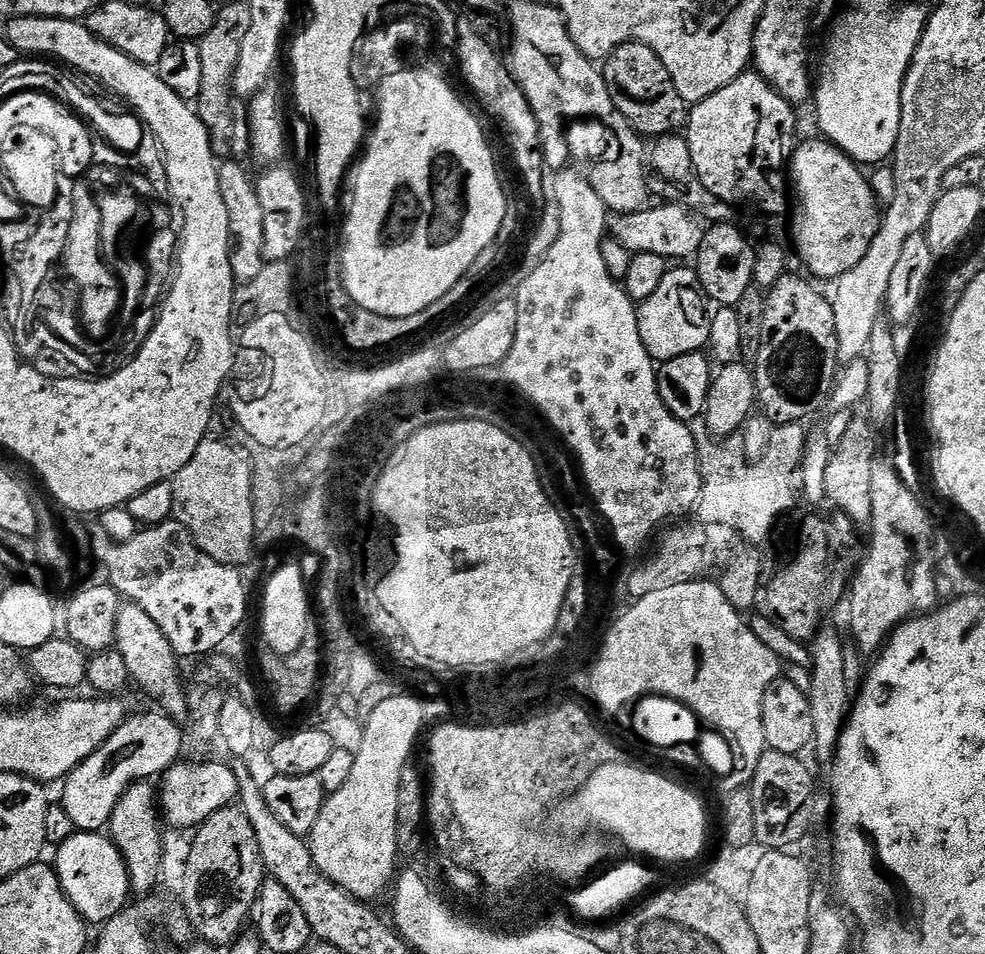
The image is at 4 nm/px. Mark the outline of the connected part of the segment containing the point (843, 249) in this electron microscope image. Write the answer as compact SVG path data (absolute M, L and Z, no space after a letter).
M824 138L820 140L804 139L793 149L788 164L790 182L794 184L794 240L798 252L813 273L813 277L835 280L854 266L862 262L862 257L870 248L874 234L880 226L881 211L867 175L855 161L849 159L832 141Z

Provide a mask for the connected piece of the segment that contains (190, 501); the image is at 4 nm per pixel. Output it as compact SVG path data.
M205 438L194 458L176 473L176 506L180 523L191 527L203 552L223 564L241 566L256 548L252 460L243 443L231 444L224 439L228 438Z

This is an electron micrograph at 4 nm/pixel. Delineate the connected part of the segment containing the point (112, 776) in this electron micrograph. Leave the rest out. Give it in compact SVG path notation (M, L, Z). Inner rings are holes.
M153 710L153 712L140 712L137 716L129 715L118 726L118 730L114 730L114 734L110 734L110 738L106 738L106 742L102 742L102 746L98 746L94 754L90 754L90 758L83 760L62 781L62 787L64 787L62 805L66 814L70 816L74 828L81 832L103 833L109 827L114 806L128 787L132 784L151 781L153 779L151 776L163 777L164 773L181 759L180 751L183 748L186 748L185 729L164 712Z

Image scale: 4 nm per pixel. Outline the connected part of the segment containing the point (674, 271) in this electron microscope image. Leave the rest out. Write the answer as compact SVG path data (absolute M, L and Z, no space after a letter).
M676 266L669 270L658 290L654 290L654 294L643 300L638 308L638 330L646 350L656 362L682 358L682 354L701 351L709 343L710 308L704 289L700 287L695 271L684 267L688 266Z

